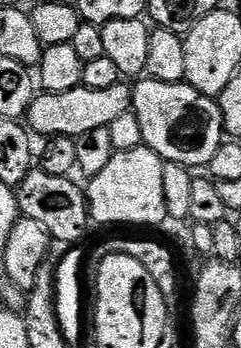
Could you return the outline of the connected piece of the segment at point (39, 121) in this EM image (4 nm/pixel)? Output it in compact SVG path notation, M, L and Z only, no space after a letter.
M121 83L108 88L107 91L94 91L81 87L61 93L41 92L32 100L32 105L26 114L26 121L31 132L36 135L41 133L41 138L76 138L78 135L86 135L86 131L95 131L98 127L108 127L110 123L114 123L114 119L119 119L120 116L129 113L131 108L131 84Z

